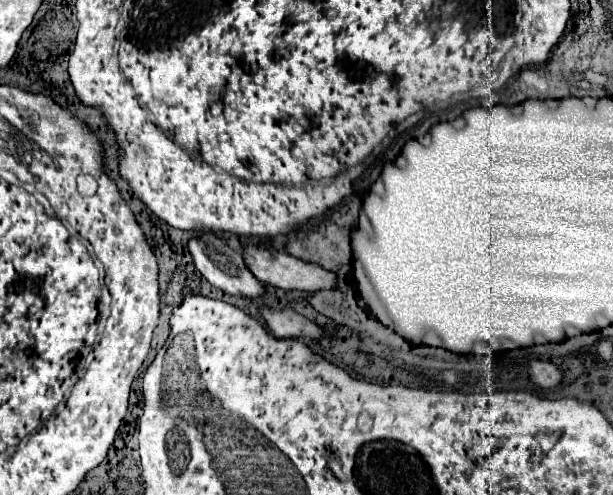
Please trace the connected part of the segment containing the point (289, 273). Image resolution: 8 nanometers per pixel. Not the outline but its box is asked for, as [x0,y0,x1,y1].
[244,246,338,292]

